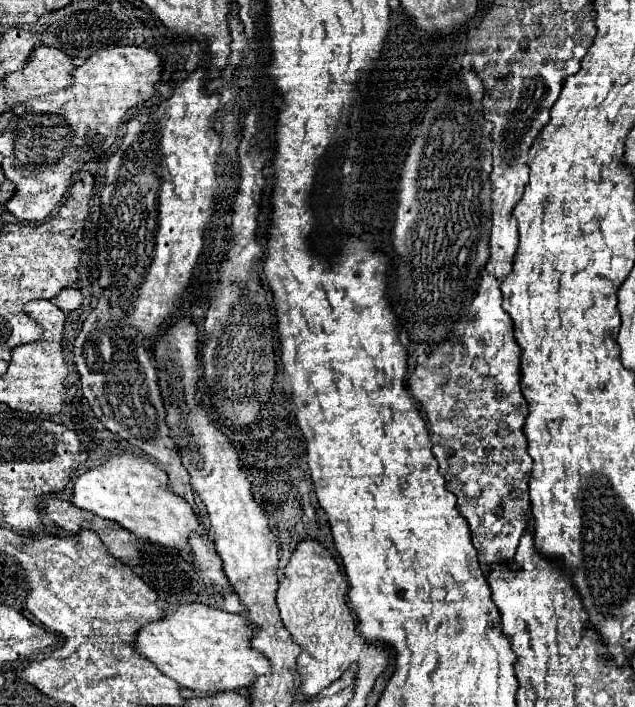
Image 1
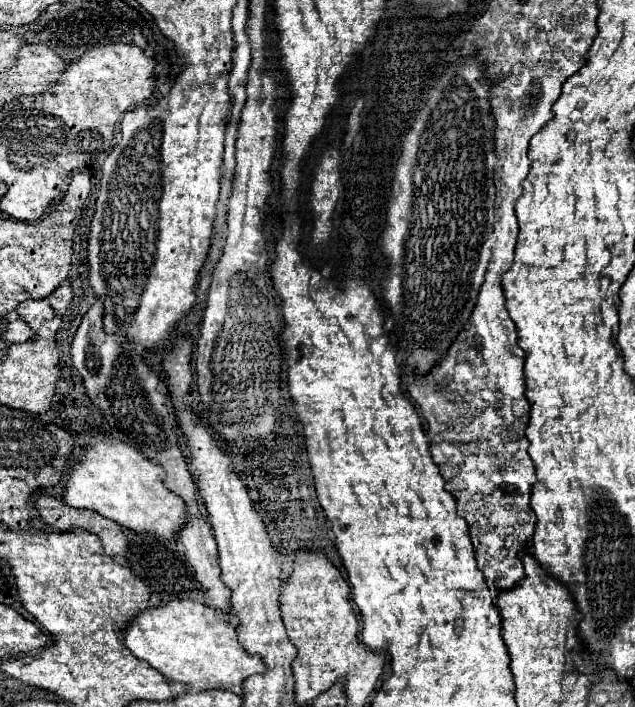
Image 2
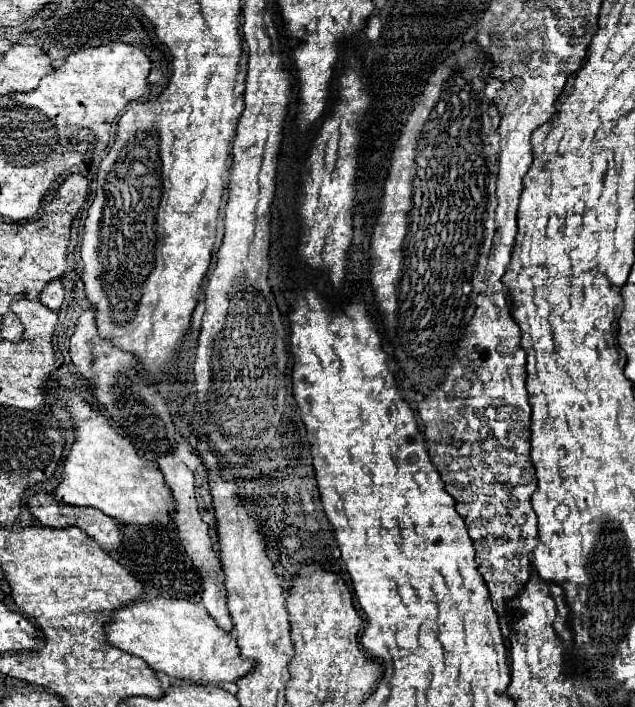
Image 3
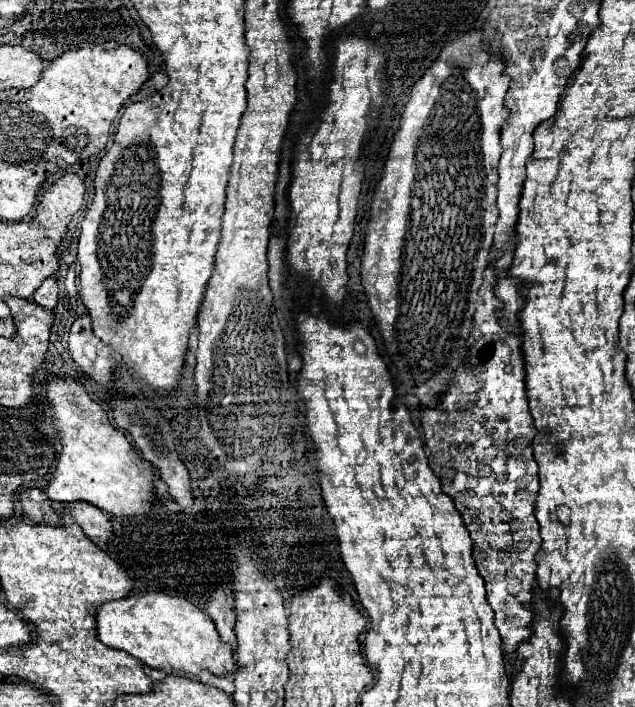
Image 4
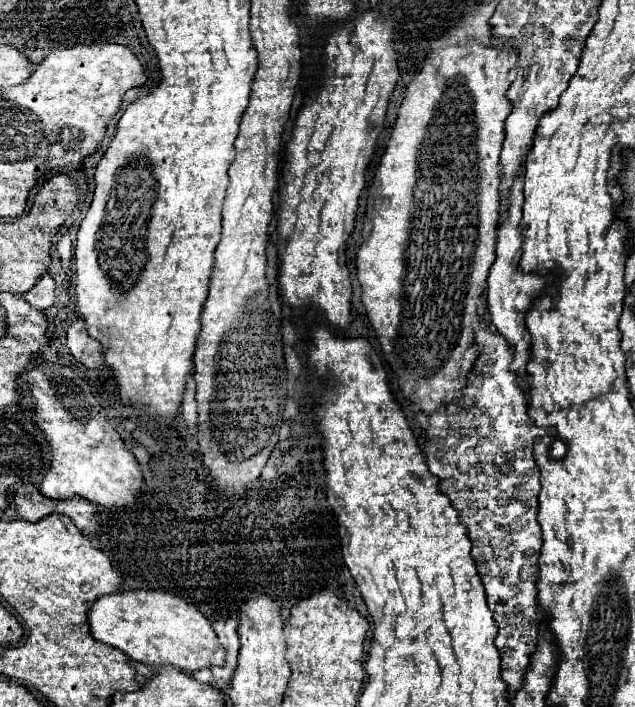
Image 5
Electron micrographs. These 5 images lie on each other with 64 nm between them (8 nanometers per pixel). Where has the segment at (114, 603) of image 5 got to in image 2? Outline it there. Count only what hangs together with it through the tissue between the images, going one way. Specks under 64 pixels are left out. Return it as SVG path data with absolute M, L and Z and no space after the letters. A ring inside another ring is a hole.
M190 600L166 602L138 612L122 630L122 644L168 680L184 682L196 690L242 684L248 676L264 672L264 662L258 656L244 652L234 624L224 612Z

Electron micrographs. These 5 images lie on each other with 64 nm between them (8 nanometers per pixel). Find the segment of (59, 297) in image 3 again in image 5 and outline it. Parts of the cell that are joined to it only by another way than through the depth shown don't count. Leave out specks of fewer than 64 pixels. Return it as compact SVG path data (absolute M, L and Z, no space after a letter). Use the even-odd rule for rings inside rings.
M44 274L36 284L34 288L30 288L28 292L22 294L22 298L32 304L34 308L40 308L40 310L46 310L48 306L52 306L54 302L54 280Z

